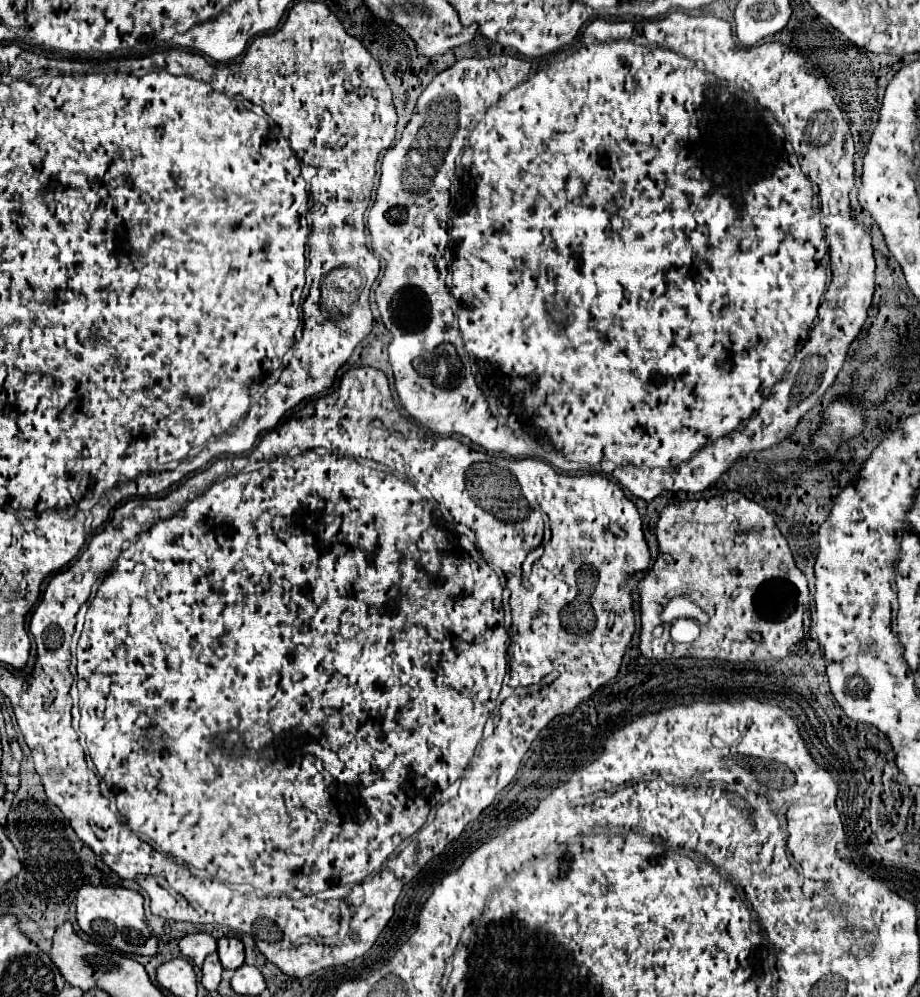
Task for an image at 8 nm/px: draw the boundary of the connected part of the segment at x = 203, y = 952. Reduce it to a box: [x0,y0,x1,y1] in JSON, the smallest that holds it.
[179,933,217,967]

